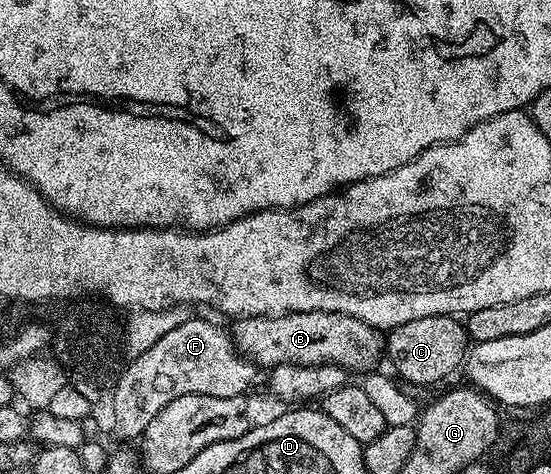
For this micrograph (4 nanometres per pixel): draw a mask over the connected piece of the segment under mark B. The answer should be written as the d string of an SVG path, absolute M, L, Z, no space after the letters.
M288 312L284 316L245 316L231 325L230 335L236 349L253 364L264 370L277 368L279 364L337 364L349 370L371 369L376 355L382 348L376 345L377 333L358 318L337 312Z

